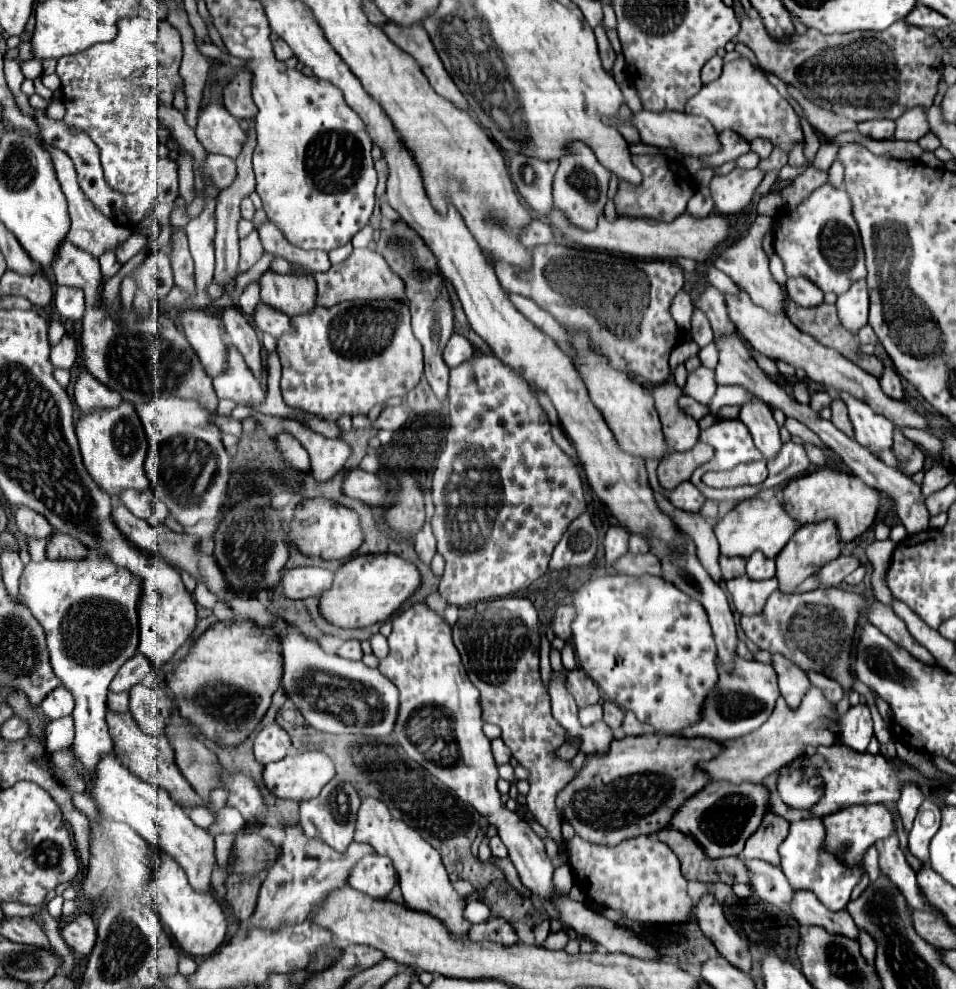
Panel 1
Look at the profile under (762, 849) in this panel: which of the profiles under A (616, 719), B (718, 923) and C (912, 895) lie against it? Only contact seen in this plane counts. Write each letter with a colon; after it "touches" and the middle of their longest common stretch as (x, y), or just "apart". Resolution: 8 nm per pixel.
A: apart
B: apart
C: apart

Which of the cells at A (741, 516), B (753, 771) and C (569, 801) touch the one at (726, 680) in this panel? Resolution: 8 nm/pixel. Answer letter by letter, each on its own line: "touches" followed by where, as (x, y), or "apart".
A: apart
B: touches (756, 728)
C: touches (700, 737)

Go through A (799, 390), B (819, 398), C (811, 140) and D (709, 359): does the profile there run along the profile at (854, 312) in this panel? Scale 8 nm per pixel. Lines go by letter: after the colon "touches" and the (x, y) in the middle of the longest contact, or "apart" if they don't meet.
A: apart
B: apart
C: apart
D: apart

